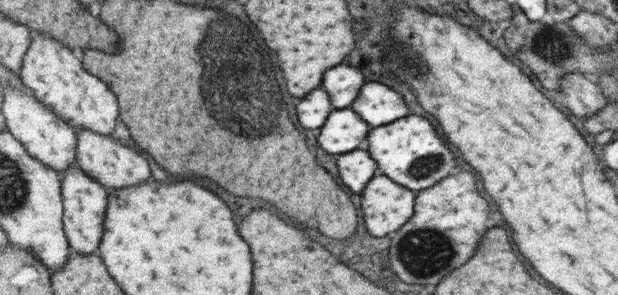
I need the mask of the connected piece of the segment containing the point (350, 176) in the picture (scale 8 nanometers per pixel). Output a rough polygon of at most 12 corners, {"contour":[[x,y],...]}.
{"contour":[[368,149],[338,159],[342,183],[362,193],[378,174]]}

